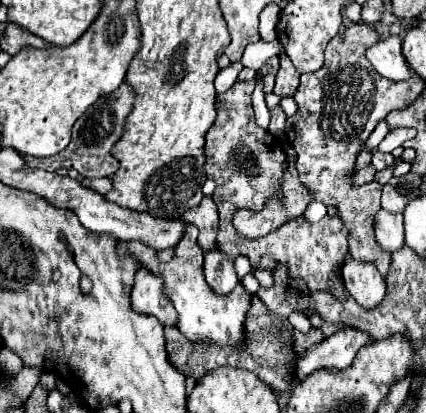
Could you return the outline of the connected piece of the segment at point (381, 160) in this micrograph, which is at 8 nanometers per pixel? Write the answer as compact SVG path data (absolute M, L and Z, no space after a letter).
M375 152L371 162L373 162L373 166L375 166L377 170L383 170L383 168L389 168L389 166L393 166L395 158L393 158L393 154L381 154L381 152Z

